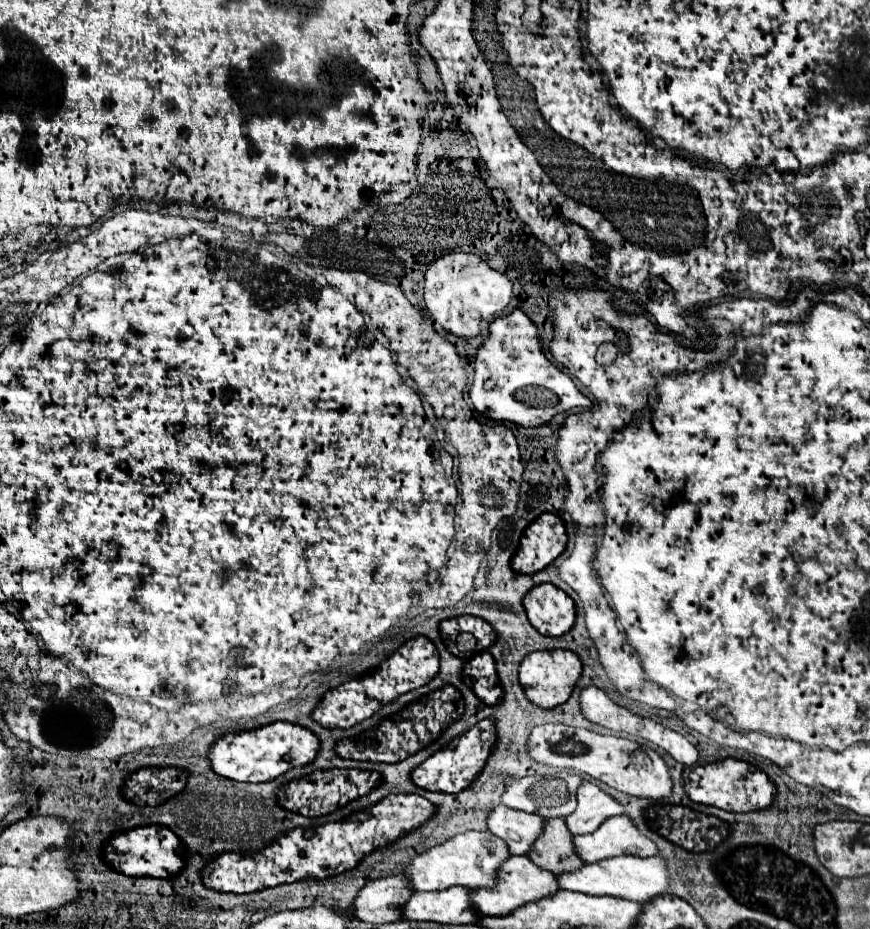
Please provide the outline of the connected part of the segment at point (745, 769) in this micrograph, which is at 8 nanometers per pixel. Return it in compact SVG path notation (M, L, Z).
M724 759L710 765L684 769L684 787L692 801L716 805L724 811L734 811L734 813L764 811L774 803L778 793L776 785L772 783L772 779L768 779L768 775L762 769L740 759Z

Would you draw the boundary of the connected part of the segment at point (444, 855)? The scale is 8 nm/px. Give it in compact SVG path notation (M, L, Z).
M468 831L468 833L448 839L442 845L436 845L424 851L412 861L412 865L404 873L412 879L414 891L440 891L452 885L494 889L498 869L508 857L510 857L510 849L500 837L492 835L490 831L484 831L484 833Z

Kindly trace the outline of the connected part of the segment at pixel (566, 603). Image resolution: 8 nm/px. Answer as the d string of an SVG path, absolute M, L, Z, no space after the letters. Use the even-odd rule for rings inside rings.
M536 585L524 597L524 609L530 623L542 635L564 635L574 627L574 601L554 585Z

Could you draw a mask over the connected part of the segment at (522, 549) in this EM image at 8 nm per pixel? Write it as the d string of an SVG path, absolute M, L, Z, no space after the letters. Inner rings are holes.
M542 513L522 533L518 551L512 557L512 567L518 573L538 573L564 553L566 543L568 535L560 515Z

